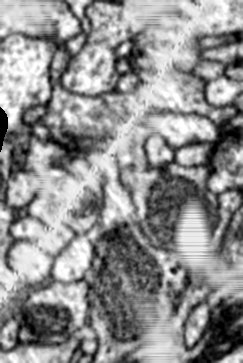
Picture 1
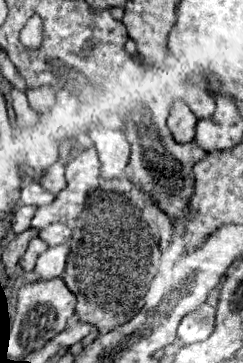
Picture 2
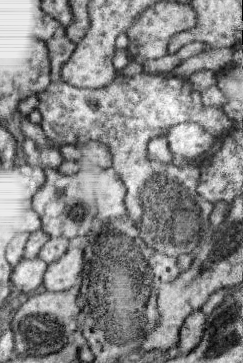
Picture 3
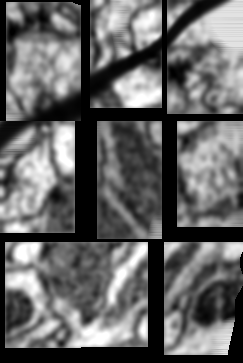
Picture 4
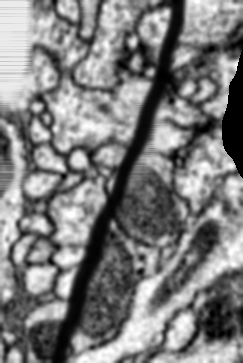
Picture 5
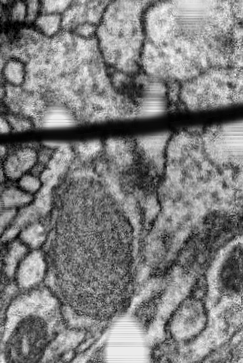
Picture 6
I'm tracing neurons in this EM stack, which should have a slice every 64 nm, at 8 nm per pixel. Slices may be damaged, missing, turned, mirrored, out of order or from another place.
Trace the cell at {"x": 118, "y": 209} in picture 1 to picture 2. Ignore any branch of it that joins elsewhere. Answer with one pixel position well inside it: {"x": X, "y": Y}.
{"x": 114, "y": 148}

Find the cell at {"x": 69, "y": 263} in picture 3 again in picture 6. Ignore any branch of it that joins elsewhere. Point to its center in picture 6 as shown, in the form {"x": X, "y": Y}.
{"x": 33, "y": 271}

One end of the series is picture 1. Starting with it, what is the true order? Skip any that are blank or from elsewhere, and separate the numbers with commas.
1, 3, 5, 4, 2, 6

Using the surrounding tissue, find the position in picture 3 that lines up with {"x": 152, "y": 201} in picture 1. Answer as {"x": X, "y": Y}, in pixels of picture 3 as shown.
{"x": 148, "y": 207}

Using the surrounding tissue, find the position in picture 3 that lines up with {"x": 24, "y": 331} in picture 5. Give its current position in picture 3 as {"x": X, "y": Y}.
{"x": 11, "y": 328}

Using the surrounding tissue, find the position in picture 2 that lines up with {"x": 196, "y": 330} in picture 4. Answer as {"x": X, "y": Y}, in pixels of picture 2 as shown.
{"x": 227, "y": 326}

